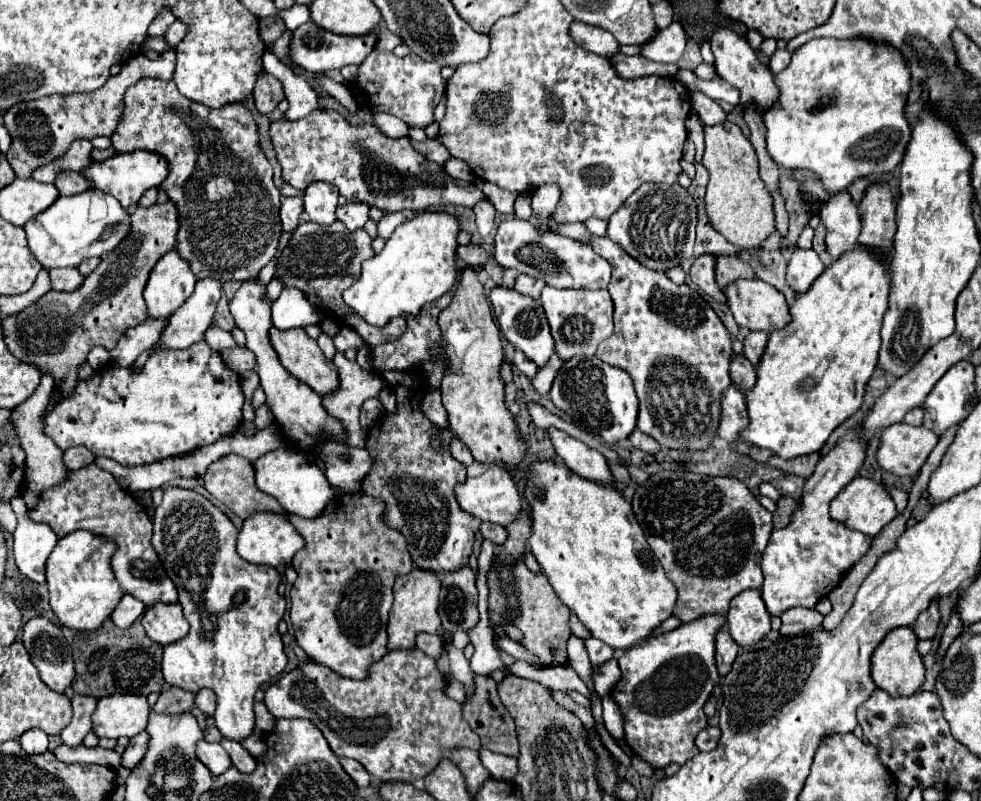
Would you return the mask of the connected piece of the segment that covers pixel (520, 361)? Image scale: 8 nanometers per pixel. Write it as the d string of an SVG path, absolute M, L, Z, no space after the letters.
M516 351L516 355L514 355L512 363L516 365L516 369L518 369L520 373L524 373L524 375L526 375L526 377L530 377L530 379L532 379L532 377L534 377L534 373L538 371L538 367L534 365L534 361L530 361L524 353L518 353L518 351Z

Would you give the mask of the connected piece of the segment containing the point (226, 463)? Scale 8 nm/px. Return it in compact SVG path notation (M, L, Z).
M226 455L226 457L214 461L214 463L208 467L206 475L204 475L204 487L206 487L216 499L220 499L226 507L230 507L238 517L242 517L242 519L254 515L254 513L258 513L258 511L276 511L276 513L282 513L282 511L284 511L274 497L262 493L262 491L256 487L252 463L246 461L244 457L238 457L238 455Z

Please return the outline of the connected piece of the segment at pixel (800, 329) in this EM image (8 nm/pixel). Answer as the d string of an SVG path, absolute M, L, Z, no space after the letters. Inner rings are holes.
M856 245L832 261L830 267L826 267L824 273L814 281L814 285L796 297L796 301L790 305L790 325L786 325L782 331L778 329L770 333L766 351L758 365L756 385L746 395L750 425L740 433L744 441L770 449L784 459L808 455L820 451L830 433L860 409L864 387L878 361L880 325L882 315L888 309L890 287L890 259Z

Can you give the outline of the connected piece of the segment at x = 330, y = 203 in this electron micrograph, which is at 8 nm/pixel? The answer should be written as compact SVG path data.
M314 181L304 189L304 211L310 221L320 225L330 225L336 221L338 207L338 187L326 181Z

